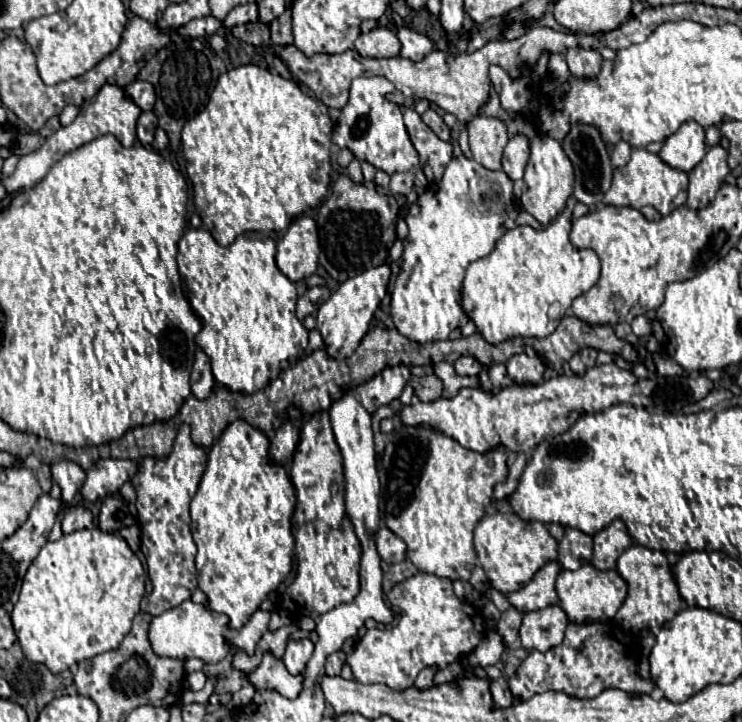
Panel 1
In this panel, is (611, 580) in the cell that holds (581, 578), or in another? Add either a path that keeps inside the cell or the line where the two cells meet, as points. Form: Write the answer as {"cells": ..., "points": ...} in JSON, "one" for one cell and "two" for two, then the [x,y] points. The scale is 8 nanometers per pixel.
{"cells":"one","points":[[596,574]]}

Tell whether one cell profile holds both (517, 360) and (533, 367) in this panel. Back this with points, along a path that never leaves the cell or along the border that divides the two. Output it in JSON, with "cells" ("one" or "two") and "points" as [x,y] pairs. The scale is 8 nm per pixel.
{"cells":"one","points":[[525,363]]}

